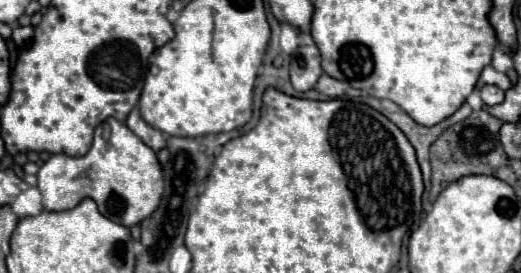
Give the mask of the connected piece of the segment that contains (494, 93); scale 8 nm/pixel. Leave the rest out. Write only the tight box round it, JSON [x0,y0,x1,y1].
[481,86,505,106]

